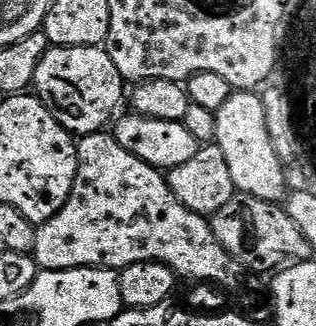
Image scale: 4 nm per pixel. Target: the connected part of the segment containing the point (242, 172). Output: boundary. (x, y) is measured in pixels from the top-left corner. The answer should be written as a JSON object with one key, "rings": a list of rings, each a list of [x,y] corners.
{"rings":[[[234,90],[231,98],[227,98],[227,102],[216,114],[215,143],[219,150],[223,150],[223,158],[227,158],[227,166],[231,170],[231,178],[238,193],[263,198],[263,202],[272,204],[284,201],[287,196],[287,191],[285,192],[287,168],[282,164],[271,142],[271,134],[267,130],[264,99],[253,90]]]}

